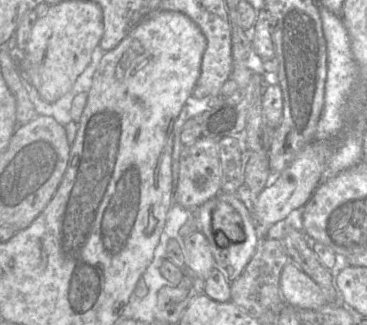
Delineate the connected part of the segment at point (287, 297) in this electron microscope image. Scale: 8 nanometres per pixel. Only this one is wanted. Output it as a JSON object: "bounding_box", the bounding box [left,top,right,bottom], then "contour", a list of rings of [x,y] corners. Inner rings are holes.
{"bounding_box":[280,261,328,309],"contour":[[[291,261],[282,269],[280,291],[284,301],[294,307],[316,309],[328,304],[319,285]]]}

